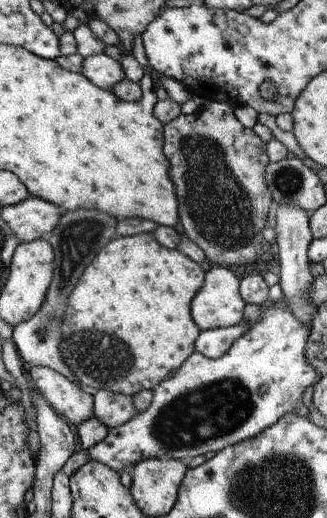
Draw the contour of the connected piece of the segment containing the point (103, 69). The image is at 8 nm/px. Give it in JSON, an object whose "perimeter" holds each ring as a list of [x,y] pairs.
{"perimeter":[[[96,54],[83,58],[81,74],[99,88],[111,90],[124,73],[118,61],[108,54]]]}

